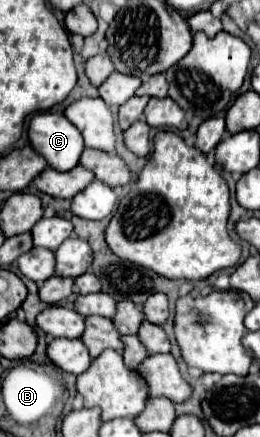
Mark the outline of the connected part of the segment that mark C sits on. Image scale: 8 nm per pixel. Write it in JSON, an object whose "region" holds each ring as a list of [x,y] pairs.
{"region":[[[40,113],[30,119],[28,141],[32,149],[56,171],[70,171],[84,151],[80,131],[62,113]]]}

